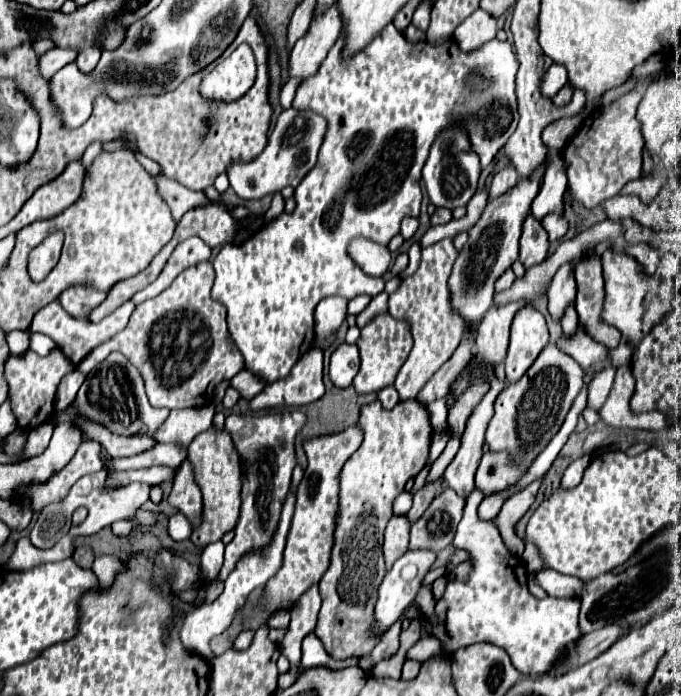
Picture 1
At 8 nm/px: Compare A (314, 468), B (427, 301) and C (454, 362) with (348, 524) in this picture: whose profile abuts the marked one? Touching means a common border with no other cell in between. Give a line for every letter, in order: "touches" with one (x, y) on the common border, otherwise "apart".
A: touches (344, 464)
B: touches (407, 400)
C: touches (420, 403)

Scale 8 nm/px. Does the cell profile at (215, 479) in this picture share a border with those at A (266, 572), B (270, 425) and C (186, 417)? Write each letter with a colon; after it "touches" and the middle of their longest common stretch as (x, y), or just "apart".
A: apart
B: touches (241, 473)
C: touches (198, 434)

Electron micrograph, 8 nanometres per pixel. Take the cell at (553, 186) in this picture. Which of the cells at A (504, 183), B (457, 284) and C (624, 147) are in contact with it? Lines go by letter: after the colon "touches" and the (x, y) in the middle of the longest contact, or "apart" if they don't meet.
A: apart
B: touches (538, 188)
C: touches (565, 172)

